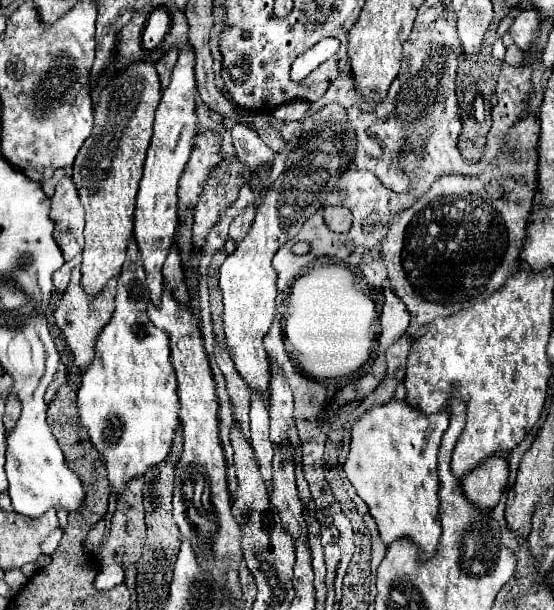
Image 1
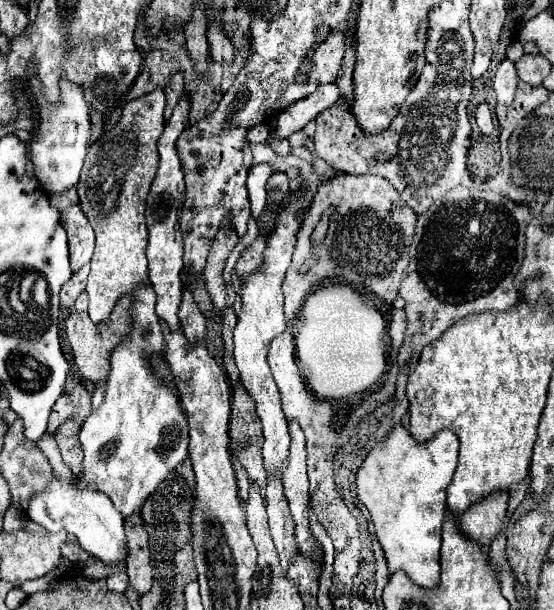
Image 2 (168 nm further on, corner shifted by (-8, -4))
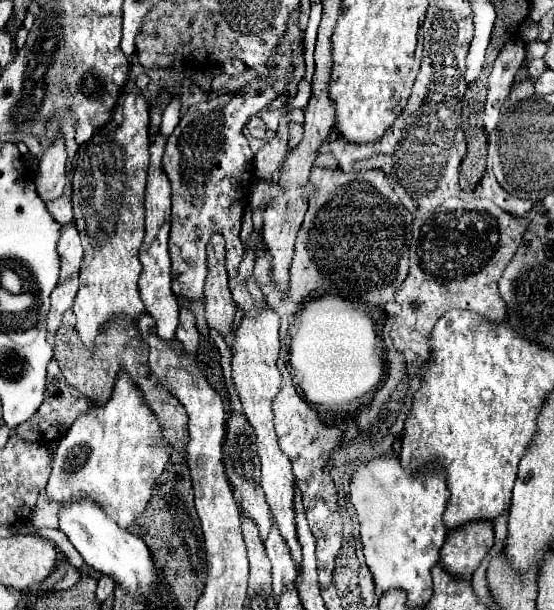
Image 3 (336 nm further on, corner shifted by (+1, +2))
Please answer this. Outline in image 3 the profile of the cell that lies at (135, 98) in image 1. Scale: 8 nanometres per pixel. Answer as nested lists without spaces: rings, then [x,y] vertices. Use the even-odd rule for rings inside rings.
[[[127,95],[123,115],[125,119],[117,131],[97,133],[79,147],[71,181],[75,225],[85,249],[73,311],[77,315],[75,331],[87,349],[95,347],[95,337],[103,323],[119,317],[135,321],[145,313],[137,291],[141,273],[139,247],[145,237],[143,201],[149,167],[149,107],[143,95]]]

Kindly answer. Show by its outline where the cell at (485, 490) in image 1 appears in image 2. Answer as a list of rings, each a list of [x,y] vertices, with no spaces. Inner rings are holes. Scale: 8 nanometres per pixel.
[[[496,491],[478,501],[476,505],[470,505],[458,517],[458,525],[464,533],[468,533],[468,537],[478,541],[480,545],[490,545],[502,527],[506,507],[508,507],[506,491]]]

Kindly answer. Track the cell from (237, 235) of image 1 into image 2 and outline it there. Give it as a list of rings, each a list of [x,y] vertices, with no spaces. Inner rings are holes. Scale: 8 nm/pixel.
[[[258,235],[256,241],[240,253],[240,257],[236,261],[236,267],[234,267],[236,273],[238,275],[248,275],[248,273],[256,271],[260,267],[260,263],[262,263],[262,251],[264,251],[264,247],[266,247],[266,241],[264,241],[262,235]]]

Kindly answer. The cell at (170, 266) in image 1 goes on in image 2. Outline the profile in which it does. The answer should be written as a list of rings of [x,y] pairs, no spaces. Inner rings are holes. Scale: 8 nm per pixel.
[[[184,289],[182,291],[182,303],[180,303],[180,325],[182,325],[182,331],[188,339],[192,339],[192,343],[196,339],[204,339],[204,331],[206,331],[206,319],[204,315],[200,313],[190,289]]]

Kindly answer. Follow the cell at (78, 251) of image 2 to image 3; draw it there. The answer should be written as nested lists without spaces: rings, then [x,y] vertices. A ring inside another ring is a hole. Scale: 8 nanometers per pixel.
[[[73,223],[63,225],[57,251],[59,251],[59,259],[61,259],[61,275],[59,275],[59,283],[61,283],[61,281],[67,281],[73,273],[79,271],[81,259],[83,259],[81,239],[79,239],[79,233],[77,233]]]

